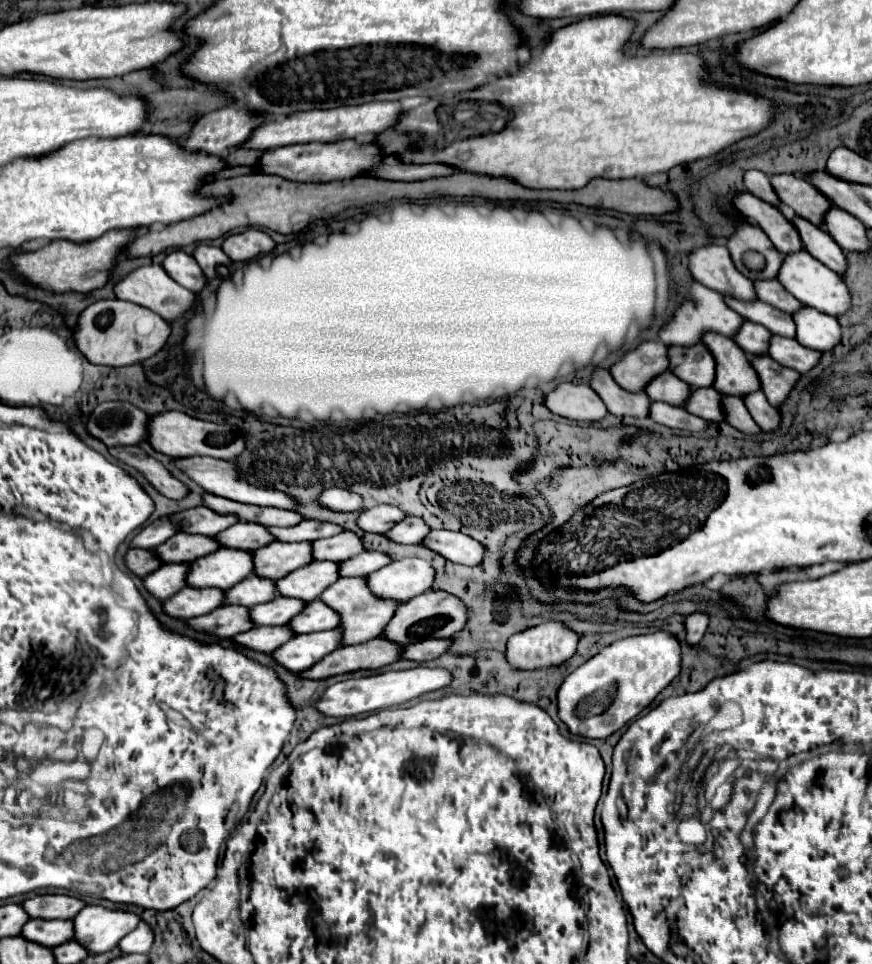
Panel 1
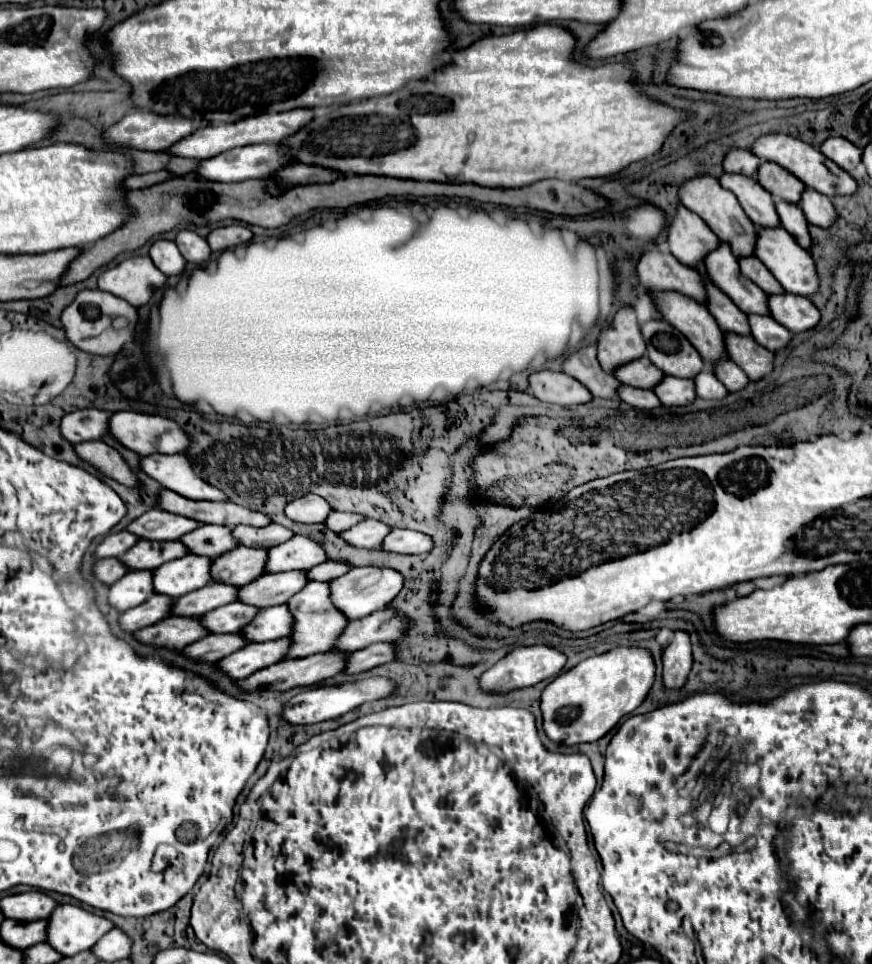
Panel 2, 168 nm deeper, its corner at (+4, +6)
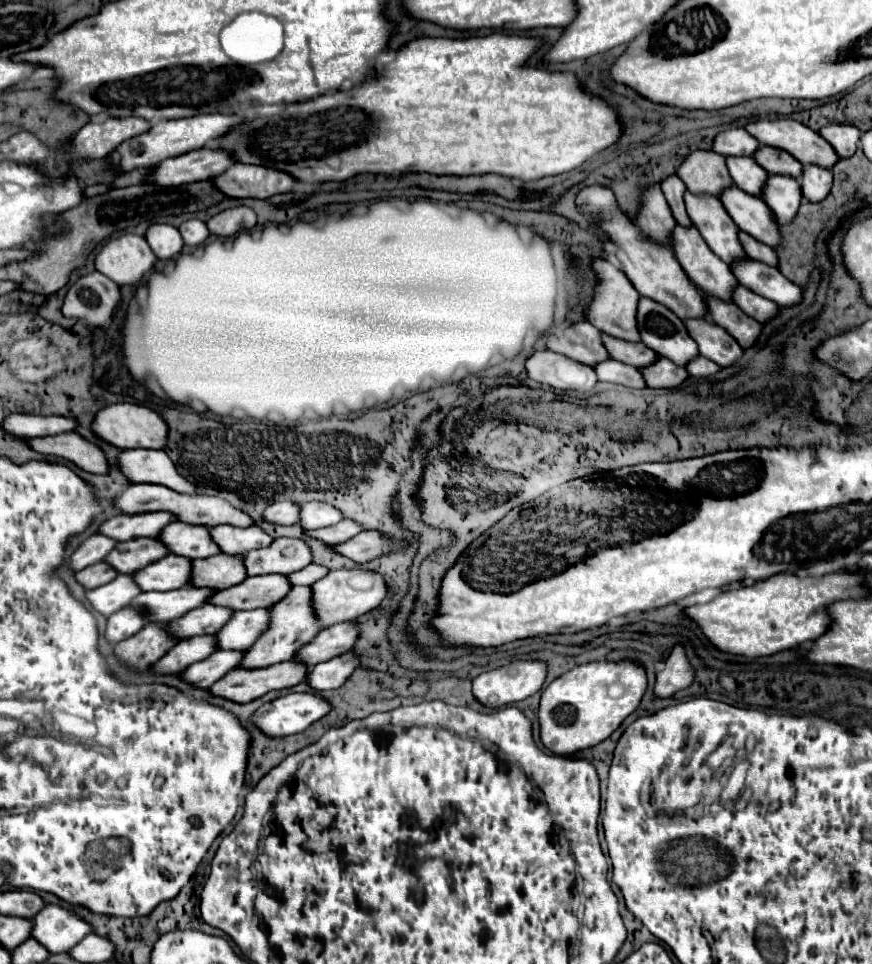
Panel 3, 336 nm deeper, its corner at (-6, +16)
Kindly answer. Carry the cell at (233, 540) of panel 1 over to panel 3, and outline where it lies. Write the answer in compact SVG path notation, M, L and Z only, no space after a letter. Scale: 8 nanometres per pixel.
M167 524L159 538L161 544L169 550L169 554L183 556L189 560L197 558L209 558L219 552L217 544L213 546L213 540L209 540L209 528L193 528L189 524Z

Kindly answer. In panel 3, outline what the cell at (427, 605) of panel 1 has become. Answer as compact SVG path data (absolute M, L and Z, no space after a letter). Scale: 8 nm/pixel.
M345 622L345 624L335 624L333 628L325 628L311 642L307 642L297 650L295 660L305 664L307 668L313 668L319 662L345 654L355 644L357 634L359 628L355 622Z

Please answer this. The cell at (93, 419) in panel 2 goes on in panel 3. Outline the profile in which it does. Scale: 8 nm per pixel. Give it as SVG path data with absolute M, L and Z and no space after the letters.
M11 414L3 420L3 432L17 438L53 436L75 430L77 422L65 416L33 416L33 414Z

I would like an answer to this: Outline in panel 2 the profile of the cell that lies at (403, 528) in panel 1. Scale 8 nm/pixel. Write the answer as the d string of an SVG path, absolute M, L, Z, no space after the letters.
M365 520L351 530L341 532L341 538L357 548L381 548L385 536L391 532L391 526L379 520Z

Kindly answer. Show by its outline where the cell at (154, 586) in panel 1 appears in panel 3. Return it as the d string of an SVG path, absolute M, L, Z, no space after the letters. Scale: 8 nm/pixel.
M117 576L115 580L111 580L105 586L87 590L85 598L93 606L95 612L99 612L103 616L111 616L113 612L125 608L129 604L129 600L133 600L139 592L141 590L137 586L133 586L131 576Z

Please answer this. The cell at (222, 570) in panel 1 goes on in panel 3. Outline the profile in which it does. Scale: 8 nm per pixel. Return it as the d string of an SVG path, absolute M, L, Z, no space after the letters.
M163 556L161 560L135 570L131 576L141 592L169 592L189 584L191 560L181 560L181 556Z

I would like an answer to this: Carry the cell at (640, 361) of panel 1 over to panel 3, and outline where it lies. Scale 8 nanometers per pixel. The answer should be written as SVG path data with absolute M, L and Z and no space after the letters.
M595 258L591 262L591 268L597 276L597 292L593 294L591 302L585 304L585 318L599 328L601 332L607 332L615 338L621 340L629 340L629 342L639 342L639 332L637 332L637 300L639 300L639 292L633 288L633 284L629 282L629 278L617 270L613 264L609 264L607 260Z

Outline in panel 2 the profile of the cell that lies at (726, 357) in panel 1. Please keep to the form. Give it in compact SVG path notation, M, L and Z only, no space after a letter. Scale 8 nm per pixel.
M663 294L659 306L663 306L663 318L685 334L707 366L715 366L719 360L729 358L725 334L705 306L691 302L691 298L683 298L683 294Z

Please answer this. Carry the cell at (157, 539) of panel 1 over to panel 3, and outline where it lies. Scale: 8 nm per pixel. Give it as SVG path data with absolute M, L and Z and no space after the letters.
M91 536L71 554L69 568L73 572L79 572L91 564L97 564L113 550L113 546L113 540L105 540L105 536Z

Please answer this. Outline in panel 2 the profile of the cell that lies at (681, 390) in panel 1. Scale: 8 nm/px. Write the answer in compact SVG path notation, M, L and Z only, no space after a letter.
M643 356L643 358L635 360L635 362L629 362L627 366L621 366L615 372L615 376L627 386L653 390L663 380L665 374L647 356Z

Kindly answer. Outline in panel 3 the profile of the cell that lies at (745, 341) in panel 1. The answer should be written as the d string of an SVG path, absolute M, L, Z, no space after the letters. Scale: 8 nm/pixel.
M675 224L675 228L671 230L671 236L669 236L669 246L675 252L675 258L679 260L685 274L689 276L689 280L693 280L693 284L697 284L697 288L701 288L703 292L709 292L713 296L719 296L725 302L731 302L731 292L733 292L733 286L737 284L737 280L733 278L731 268L725 262L717 260L717 256L713 256L713 252L709 252L709 246L705 244L705 240L701 238L701 234L695 226Z

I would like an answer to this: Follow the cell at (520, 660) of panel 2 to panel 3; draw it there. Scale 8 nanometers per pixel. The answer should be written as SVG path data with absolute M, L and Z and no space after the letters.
M515 660L503 668L479 674L473 680L473 696L483 706L509 706L537 694L545 682L543 662Z

